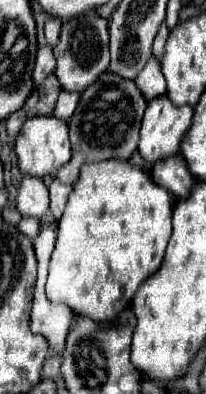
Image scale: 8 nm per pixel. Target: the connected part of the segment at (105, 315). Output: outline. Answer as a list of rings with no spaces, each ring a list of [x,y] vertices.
[[[114,159],[86,163],[82,165],[80,177],[74,183],[64,215],[58,223],[58,239],[48,267],[46,297],[54,303],[62,301],[78,315],[86,315],[94,321],[112,321],[124,307],[130,305],[140,283],[158,271],[170,235],[172,197],[166,189],[160,189],[144,169],[128,161]]]

